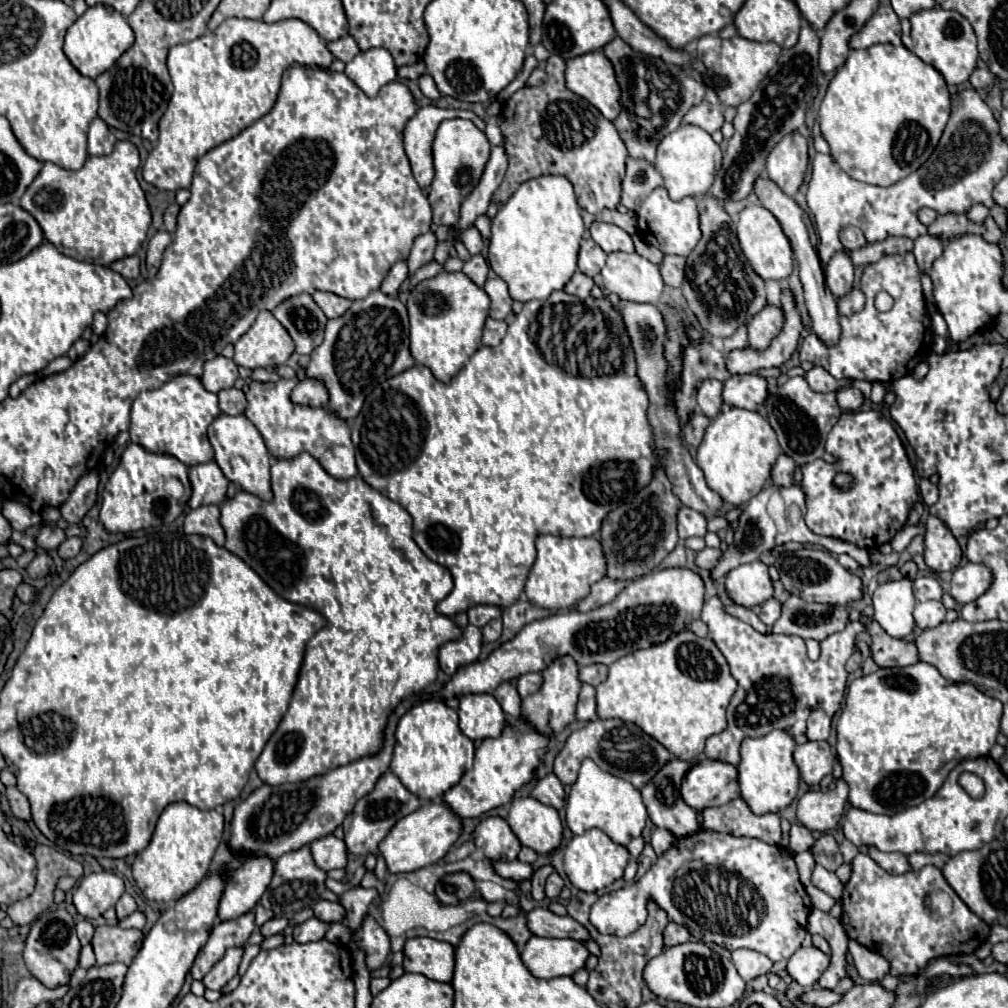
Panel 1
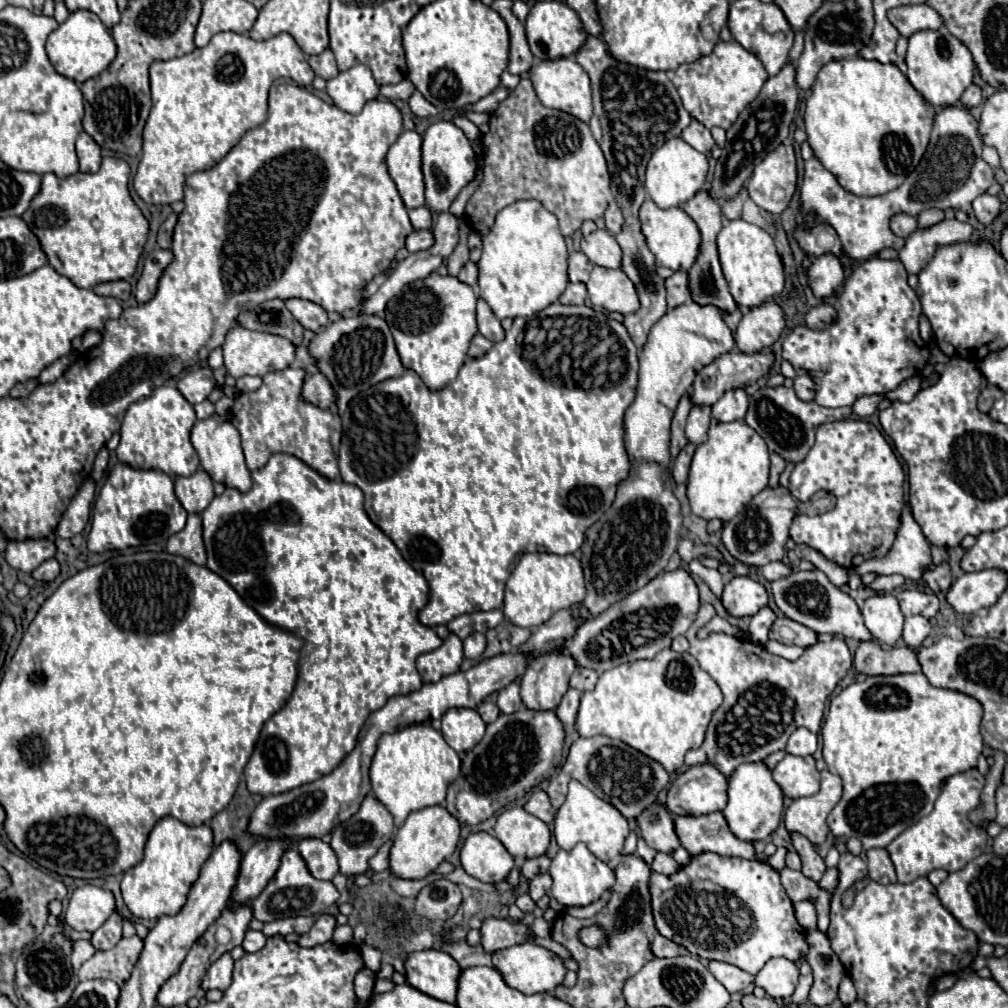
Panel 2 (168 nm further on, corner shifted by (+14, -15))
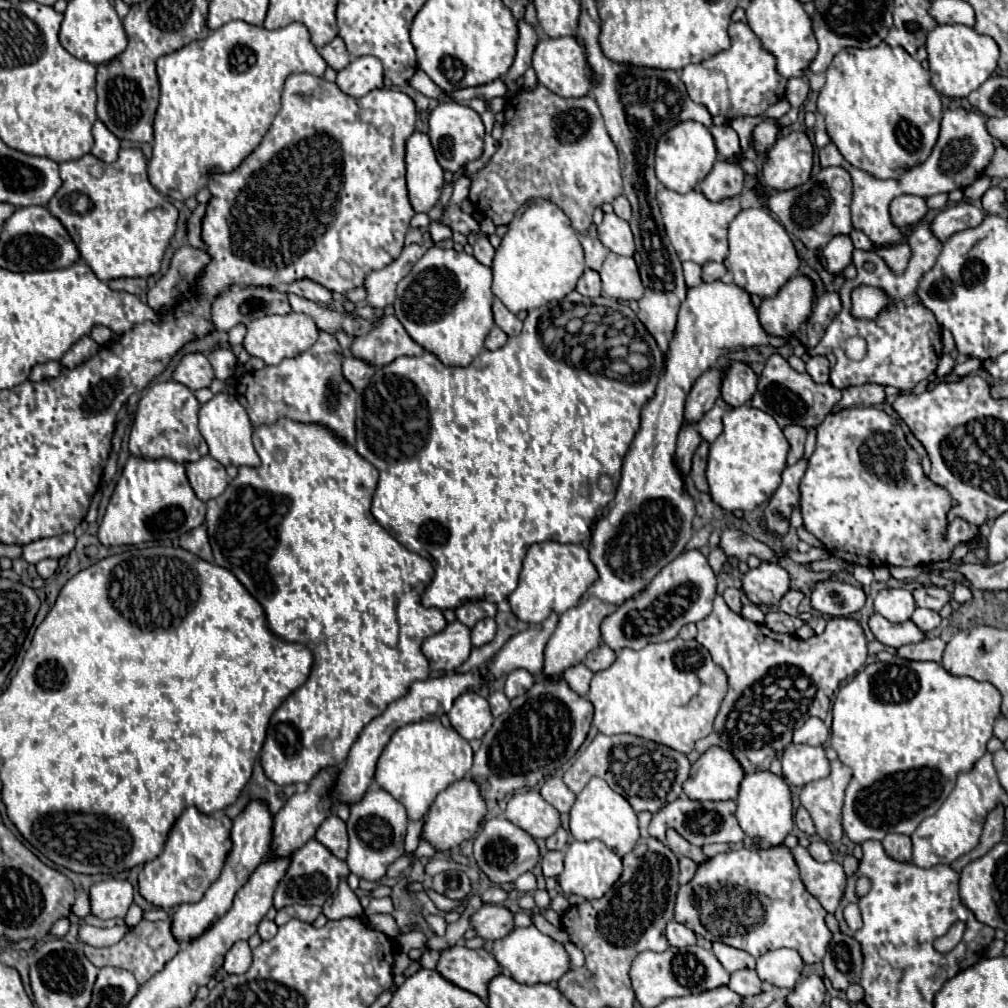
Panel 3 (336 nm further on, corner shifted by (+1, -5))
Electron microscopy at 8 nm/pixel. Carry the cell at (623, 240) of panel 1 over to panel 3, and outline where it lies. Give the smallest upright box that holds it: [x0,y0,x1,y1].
[597,214,635,256]

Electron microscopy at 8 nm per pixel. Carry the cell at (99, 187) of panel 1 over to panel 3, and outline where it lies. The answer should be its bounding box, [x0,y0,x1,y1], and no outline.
[47,148,179,282]

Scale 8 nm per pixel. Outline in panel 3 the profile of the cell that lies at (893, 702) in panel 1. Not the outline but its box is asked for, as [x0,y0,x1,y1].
[831,658,1001,844]

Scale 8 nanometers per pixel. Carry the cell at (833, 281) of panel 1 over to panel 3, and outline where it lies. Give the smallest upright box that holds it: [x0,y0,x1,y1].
[823,234,853,274]

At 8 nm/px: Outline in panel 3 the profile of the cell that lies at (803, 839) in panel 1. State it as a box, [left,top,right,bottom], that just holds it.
[807,842,831,862]

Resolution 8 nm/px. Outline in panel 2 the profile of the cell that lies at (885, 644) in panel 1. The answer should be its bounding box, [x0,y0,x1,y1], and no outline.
[854,642,920,676]

